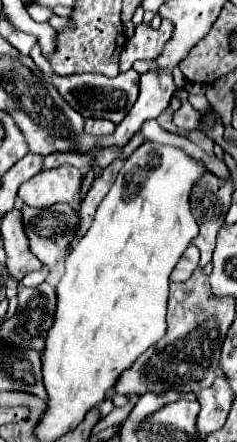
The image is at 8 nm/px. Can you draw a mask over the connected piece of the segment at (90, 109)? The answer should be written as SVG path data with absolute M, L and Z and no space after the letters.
M35 44L29 52L29 56L35 60L35 64L51 76L51 84L59 90L59 94L73 106L77 108L77 112L81 112L83 118L105 118L105 120L111 120L113 124L119 124L127 112L133 108L135 100L137 100L137 94L139 94L139 74L131 68L129 72L123 72L115 78L107 78L107 76L101 76L101 74L83 74L83 76L69 76L69 78L63 78L63 76L57 76L49 62L41 56L41 48L39 44Z

